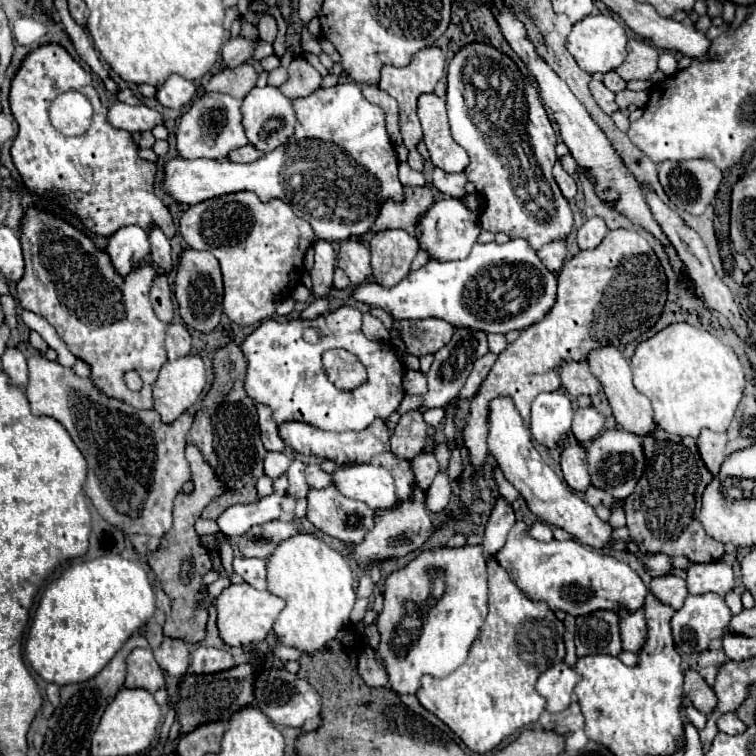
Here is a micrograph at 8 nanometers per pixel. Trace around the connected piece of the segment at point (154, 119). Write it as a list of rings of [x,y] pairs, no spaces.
[[[120,101],[110,105],[106,119],[116,129],[124,129],[124,131],[130,131],[130,133],[134,133],[134,131],[150,131],[156,125],[164,123],[162,115],[156,109],[146,107],[146,105],[132,107],[132,105],[126,105],[126,103],[120,103]]]

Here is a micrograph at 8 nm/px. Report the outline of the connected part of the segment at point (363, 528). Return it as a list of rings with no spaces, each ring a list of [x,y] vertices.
[[[326,487],[326,489],[310,489],[308,493],[308,513],[306,513],[306,519],[320,531],[324,531],[326,535],[330,537],[336,537],[338,541],[346,543],[360,543],[366,535],[368,529],[372,529],[374,525],[374,511],[362,503],[362,501],[354,501],[354,499],[348,499],[344,495],[338,493],[336,487]]]

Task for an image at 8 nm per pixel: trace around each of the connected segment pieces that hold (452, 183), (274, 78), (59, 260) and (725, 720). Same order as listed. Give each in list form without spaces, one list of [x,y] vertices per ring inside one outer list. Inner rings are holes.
[[[434,169],[432,183],[438,191],[442,191],[448,197],[462,197],[464,195],[464,185],[466,185],[466,175],[464,173],[446,173],[442,169]]]
[[[286,51],[286,55],[281,58],[281,65],[269,73],[267,84],[273,87],[280,87],[288,79],[288,65],[292,61],[292,53]]]
[[[30,205],[20,221],[20,243],[26,263],[26,273],[22,281],[18,281],[18,301],[24,309],[30,309],[38,315],[42,315],[58,333],[58,337],[68,345],[68,349],[82,361],[86,361],[92,367],[92,381],[96,387],[100,387],[106,395],[126,401],[128,405],[136,409],[154,409],[152,403],[152,385],[158,377],[160,367],[168,361],[166,349],[164,349],[164,333],[166,323],[162,323],[150,305],[150,287],[154,279],[158,277],[156,267],[150,263],[136,265],[128,275],[118,275],[112,267],[110,255],[94,245],[94,239],[82,233],[80,229],[72,227],[62,217],[40,211],[36,205]],[[128,369],[134,369],[140,373],[144,385],[140,391],[130,391],[124,383],[124,373]]]
[[[724,713],[724,715],[718,719],[718,729],[720,729],[722,733],[736,735],[736,733],[742,733],[742,731],[744,731],[744,723],[742,723],[734,713]]]

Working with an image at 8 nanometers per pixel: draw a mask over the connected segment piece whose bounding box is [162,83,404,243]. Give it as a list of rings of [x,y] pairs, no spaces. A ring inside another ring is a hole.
[[[338,83],[330,89],[316,89],[312,95],[292,101],[292,105],[298,123],[294,137],[286,145],[266,153],[254,163],[234,163],[230,159],[174,157],[164,163],[162,189],[184,205],[196,205],[224,193],[252,191],[258,195],[260,201],[286,201],[294,209],[294,213],[298,213],[298,217],[306,219],[312,225],[318,239],[334,243],[344,241],[352,235],[364,235],[376,221],[376,215],[386,199],[402,201],[404,197],[402,183],[398,181],[398,157],[384,125],[384,111],[378,105],[372,105],[362,95],[360,85],[356,83]]]

